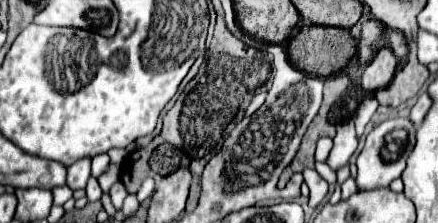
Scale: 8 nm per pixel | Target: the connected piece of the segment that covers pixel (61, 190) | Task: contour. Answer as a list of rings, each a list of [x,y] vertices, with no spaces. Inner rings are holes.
[[[65,185],[63,187],[55,187],[51,193],[53,193],[53,205],[63,205],[65,201],[69,201],[73,197],[73,191],[67,189]]]

